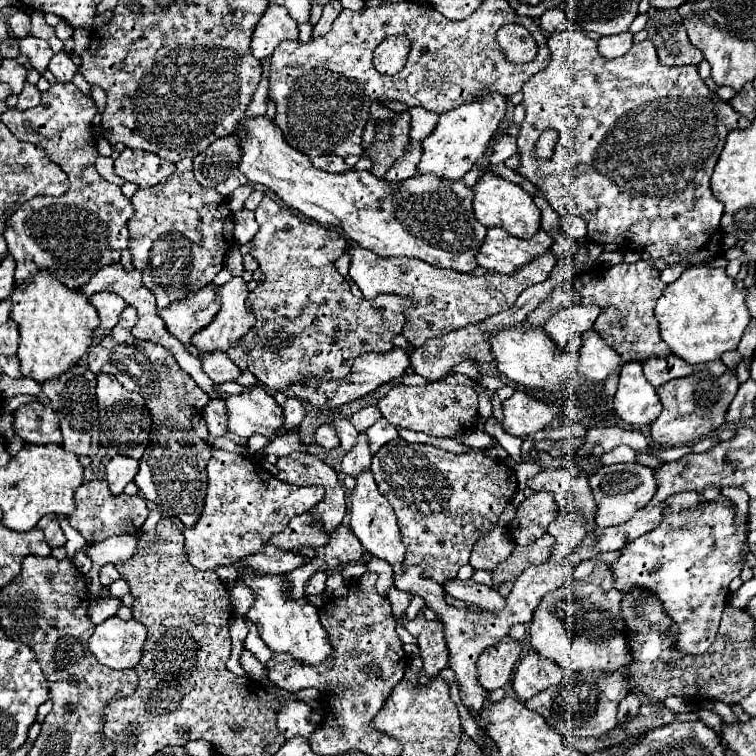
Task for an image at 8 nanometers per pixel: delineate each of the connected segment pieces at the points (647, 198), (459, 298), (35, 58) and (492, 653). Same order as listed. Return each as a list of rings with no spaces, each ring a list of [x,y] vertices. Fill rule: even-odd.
[[[563,31],[563,33],[553,33],[547,41],[549,51],[551,51],[551,63],[547,69],[539,71],[537,75],[533,75],[525,85],[523,85],[523,105],[527,109],[525,121],[521,123],[521,133],[517,137],[517,147],[521,151],[521,165],[517,169],[519,175],[527,177],[537,189],[543,191],[547,203],[557,211],[557,215],[581,215],[587,221],[589,233],[591,233],[591,241],[599,243],[599,245],[607,245],[607,243],[615,243],[619,247],[623,247],[625,251],[645,251],[649,255],[653,255],[655,259],[663,259],[667,265],[683,265],[683,267],[693,267],[693,265],[705,265],[705,261],[713,261],[717,257],[721,257],[725,253],[723,247],[723,231],[721,231],[721,217],[723,217],[723,203],[717,201],[711,193],[709,181],[713,175],[713,167],[717,163],[717,157],[725,145],[725,137],[729,131],[733,129],[741,129],[741,127],[749,127],[751,121],[747,117],[743,117],[741,113],[735,113],[735,109],[719,99],[699,77],[699,71],[695,65],[685,65],[685,67],[665,67],[659,65],[657,59],[657,51],[655,45],[645,39],[637,45],[633,45],[623,57],[617,59],[607,59],[603,55],[599,55],[597,51],[597,41],[589,39],[583,31]],[[545,129],[557,129],[559,131],[559,141],[555,145],[555,151],[549,159],[537,159],[533,155],[535,143],[539,139],[539,135]]]
[[[349,243],[345,251],[351,255],[349,277],[363,291],[363,299],[371,301],[377,295],[385,293],[385,295],[411,297],[415,301],[415,305],[411,309],[405,309],[407,321],[405,321],[403,333],[401,333],[415,347],[421,347],[431,337],[439,337],[443,333],[467,327],[471,323],[479,323],[491,315],[497,315],[497,313],[513,307],[519,293],[537,283],[543,283],[557,263],[553,253],[549,251],[549,253],[541,255],[539,259],[531,261],[529,265],[523,265],[515,275],[489,273],[483,277],[475,277],[475,275],[467,275],[467,273],[431,267],[429,263],[425,263],[421,259],[409,259],[409,257],[383,259],[383,257],[375,255],[373,251],[361,249],[353,243]]]
[[[23,37],[19,39],[19,51],[25,53],[33,65],[33,69],[39,71],[39,75],[43,75],[47,71],[47,65],[53,57],[53,51],[49,47],[47,41],[41,41],[37,37]]]
[[[503,637],[499,643],[485,649],[477,659],[479,683],[487,691],[503,687],[511,679],[519,655],[521,655],[521,643],[513,637]]]

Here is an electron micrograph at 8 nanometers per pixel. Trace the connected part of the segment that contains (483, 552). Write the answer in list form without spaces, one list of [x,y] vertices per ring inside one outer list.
[[[495,527],[489,531],[483,541],[477,541],[471,553],[471,567],[473,569],[495,569],[501,561],[505,561],[511,551],[515,549],[515,543],[509,539],[509,533],[505,527]]]

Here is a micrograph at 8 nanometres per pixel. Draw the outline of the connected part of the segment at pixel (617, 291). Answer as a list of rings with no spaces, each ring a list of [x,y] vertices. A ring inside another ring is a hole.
[[[637,261],[637,263],[631,263],[631,265],[621,263],[621,265],[613,265],[613,267],[597,265],[597,267],[581,273],[575,279],[575,289],[579,291],[583,305],[589,305],[589,303],[601,305],[601,315],[597,317],[593,327],[617,351],[617,355],[623,361],[645,361],[651,355],[669,357],[669,347],[659,335],[659,323],[655,321],[655,313],[653,313],[655,303],[665,289],[665,283],[659,279],[659,271],[655,269],[655,265],[651,261]]]

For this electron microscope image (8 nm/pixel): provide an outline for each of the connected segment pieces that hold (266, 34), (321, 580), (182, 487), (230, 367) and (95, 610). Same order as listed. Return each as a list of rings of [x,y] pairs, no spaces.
[[[269,5],[261,21],[255,27],[253,41],[251,41],[251,53],[257,59],[265,59],[275,51],[275,47],[281,41],[297,39],[297,37],[299,37],[297,23],[291,19],[287,9],[281,5]]]
[[[315,573],[315,577],[311,577],[311,581],[307,581],[307,589],[305,593],[307,595],[321,595],[325,591],[325,581],[327,581],[327,575],[325,573]]]
[[[125,307],[121,321],[113,327],[113,331],[103,341],[91,345],[91,353],[87,353],[87,361],[91,365],[89,369],[95,375],[115,375],[125,389],[135,391],[145,399],[153,419],[151,441],[147,443],[139,473],[133,481],[141,495],[151,501],[155,509],[167,517],[177,517],[185,527],[191,527],[203,509],[203,497],[207,489],[205,465],[211,459],[211,447],[197,437],[191,427],[191,419],[193,415],[201,413],[203,405],[209,401],[209,395],[203,393],[197,383],[183,373],[183,369],[179,369],[177,361],[165,347],[139,341],[131,335],[135,315],[137,311],[133,307]]]
[[[207,353],[201,357],[203,359],[203,369],[205,373],[215,381],[215,383],[227,383],[227,381],[235,381],[241,371],[237,369],[237,365],[225,355],[225,353]]]
[[[95,599],[95,601],[91,601],[89,617],[91,617],[93,625],[99,625],[105,619],[113,617],[117,613],[119,605],[121,605],[121,601],[117,601],[117,599]]]

